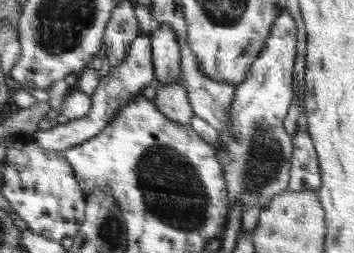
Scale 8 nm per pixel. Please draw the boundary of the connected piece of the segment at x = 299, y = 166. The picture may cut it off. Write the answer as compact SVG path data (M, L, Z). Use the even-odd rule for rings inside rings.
M298 124L292 145L294 150L287 190L291 192L311 190L317 193L322 184L321 169L318 154L304 125Z

